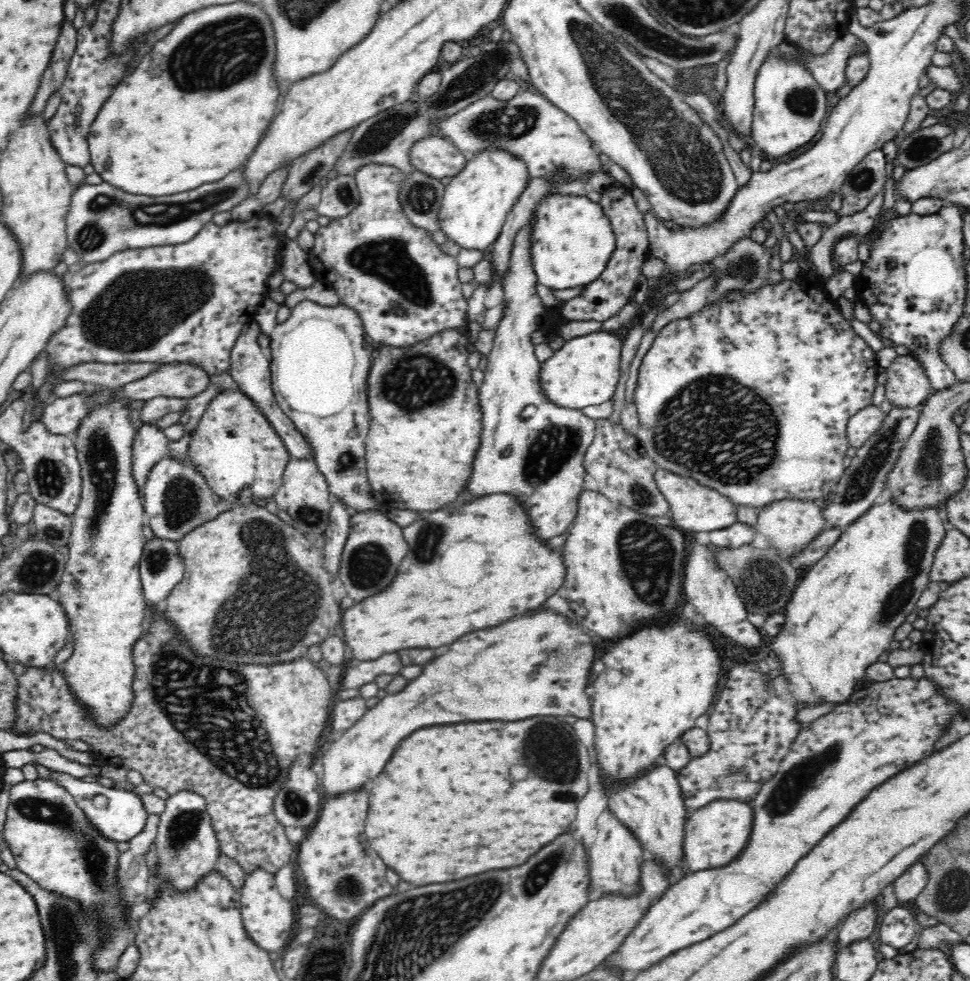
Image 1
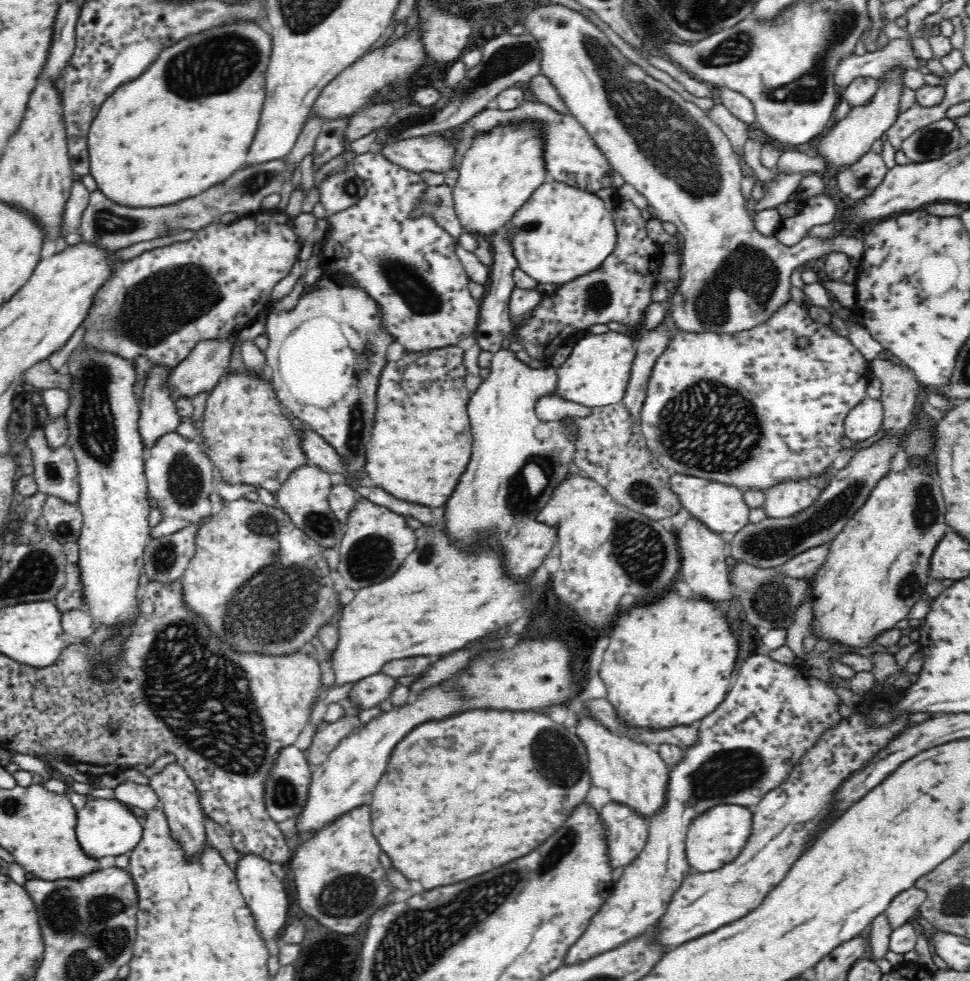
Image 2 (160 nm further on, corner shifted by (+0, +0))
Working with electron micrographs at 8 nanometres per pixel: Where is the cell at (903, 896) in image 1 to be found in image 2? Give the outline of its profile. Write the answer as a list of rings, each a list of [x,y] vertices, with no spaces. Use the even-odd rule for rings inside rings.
[[[914,887],[907,888],[904,892],[898,893],[894,900],[885,910],[888,925],[896,930],[904,923],[910,922],[910,918],[919,910],[919,906],[926,900],[926,893],[922,889]]]

